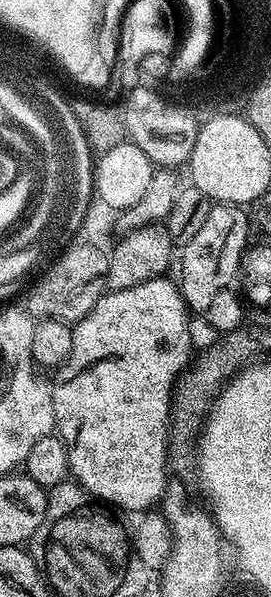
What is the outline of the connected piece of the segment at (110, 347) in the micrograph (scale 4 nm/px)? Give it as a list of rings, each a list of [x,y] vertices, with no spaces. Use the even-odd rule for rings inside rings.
[[[160,278],[141,282],[137,286],[107,290],[102,298],[73,328],[73,350],[69,350],[69,358],[59,365],[54,373],[56,384],[50,385],[53,414],[55,415],[55,432],[63,439],[67,448],[67,466],[74,483],[87,491],[96,501],[110,506],[112,509],[124,508],[128,514],[142,512],[158,505],[163,498],[163,490],[169,479],[169,457],[167,454],[167,438],[171,423],[171,393],[175,391],[175,381],[187,367],[193,356],[192,321],[187,321],[189,309],[178,283],[174,279]]]

